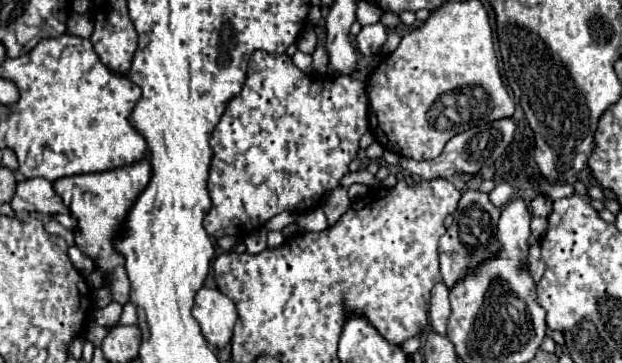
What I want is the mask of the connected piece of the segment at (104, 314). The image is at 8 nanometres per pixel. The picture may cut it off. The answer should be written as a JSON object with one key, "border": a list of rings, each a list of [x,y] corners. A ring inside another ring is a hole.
{"border":[[[110,303],[102,309],[96,309],[96,323],[102,325],[102,327],[110,327],[110,325],[116,325],[118,319],[120,319],[120,313],[122,313],[122,305],[120,303]]]}

